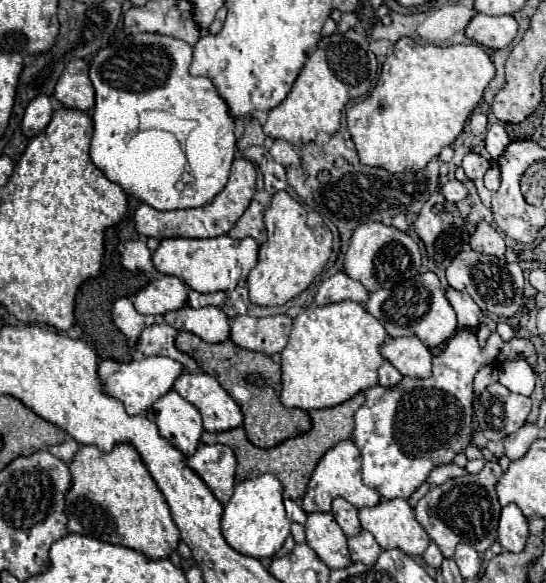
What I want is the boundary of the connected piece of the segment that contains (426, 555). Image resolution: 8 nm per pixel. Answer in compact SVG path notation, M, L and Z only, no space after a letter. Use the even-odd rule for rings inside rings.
M430 543L428 545L428 549L420 555L422 557L422 561L426 563L426 565L430 565L430 567L440 567L440 563L442 563L442 553L440 553L440 549L436 547L436 543Z

